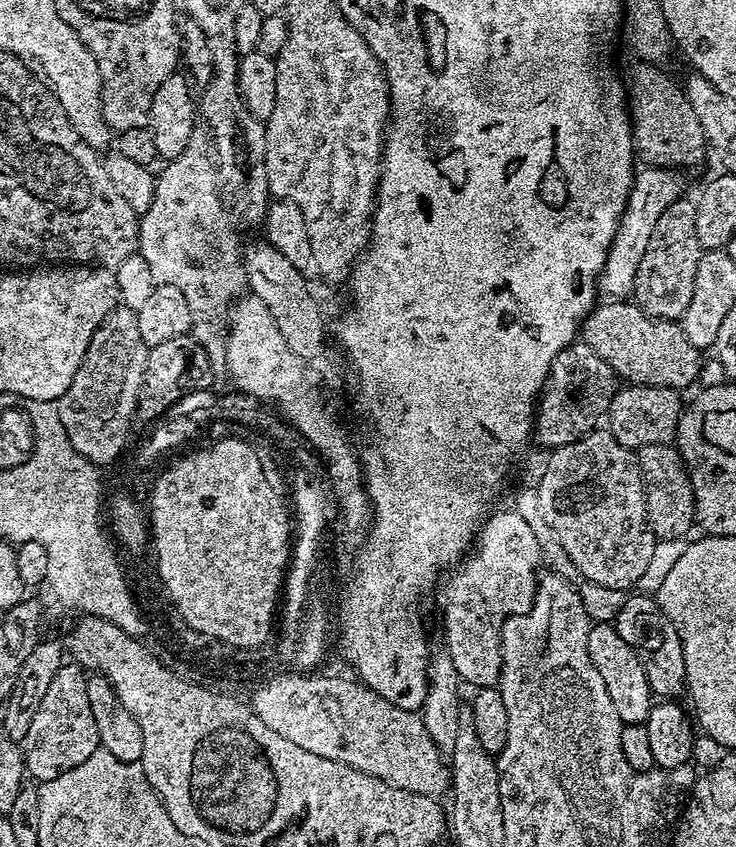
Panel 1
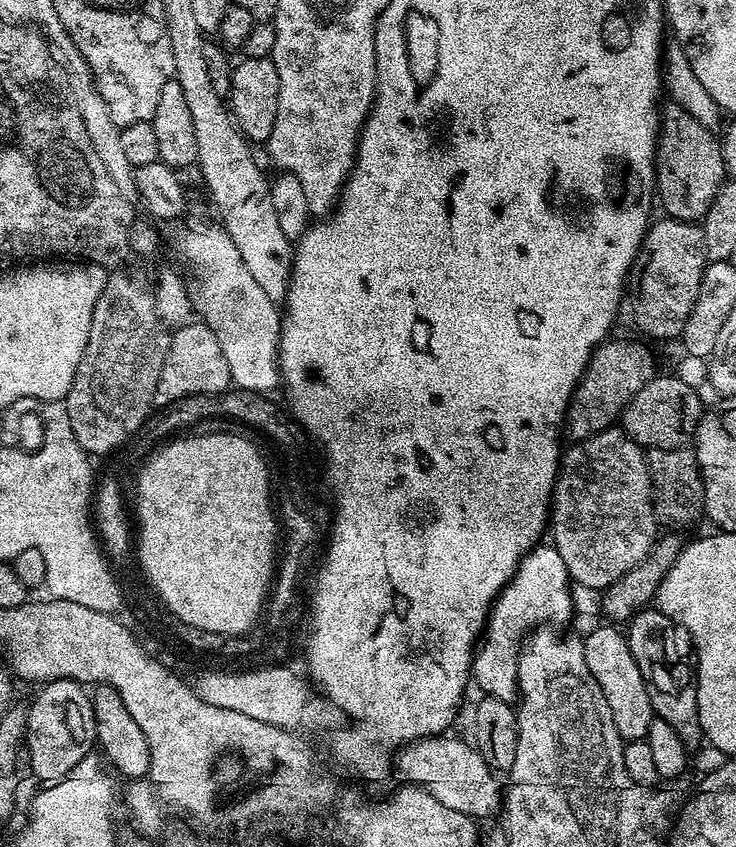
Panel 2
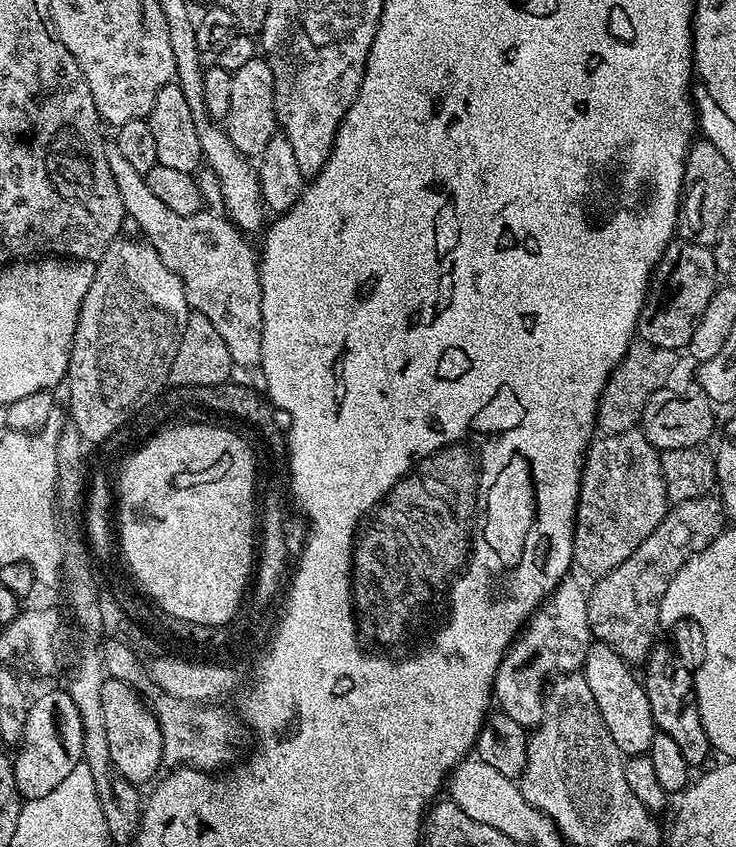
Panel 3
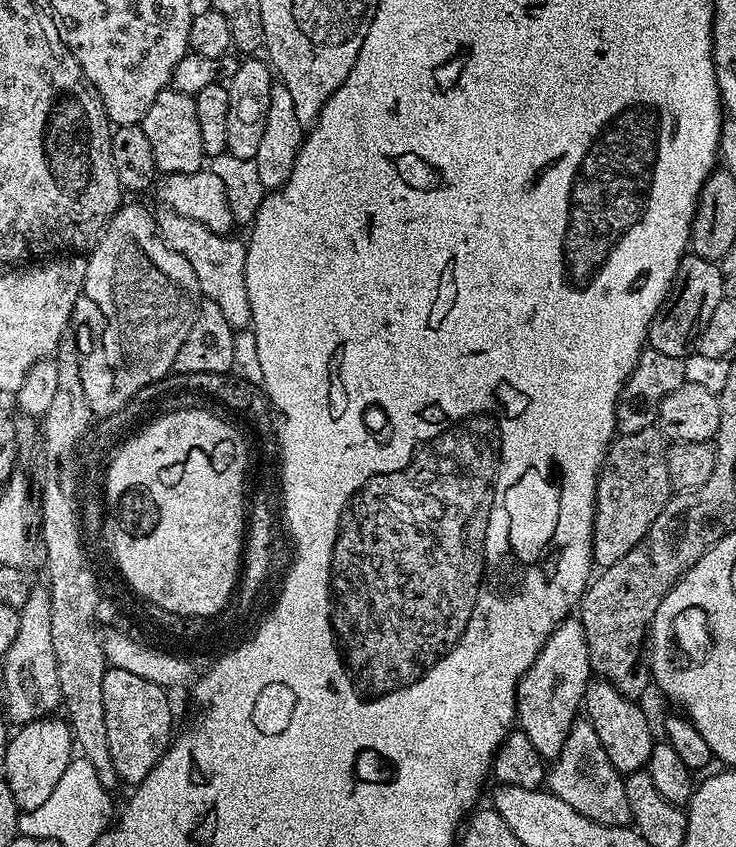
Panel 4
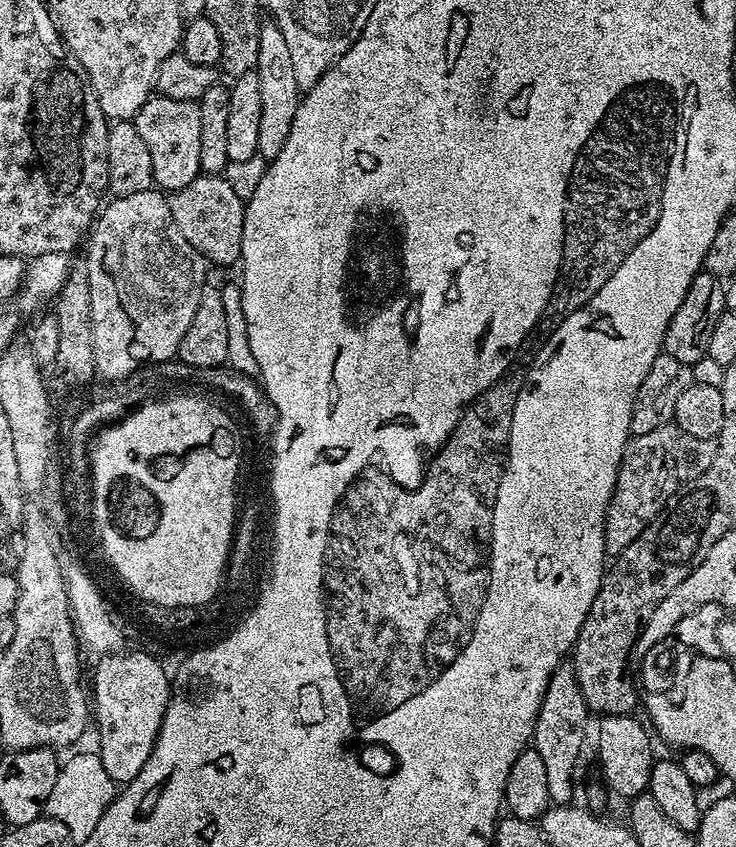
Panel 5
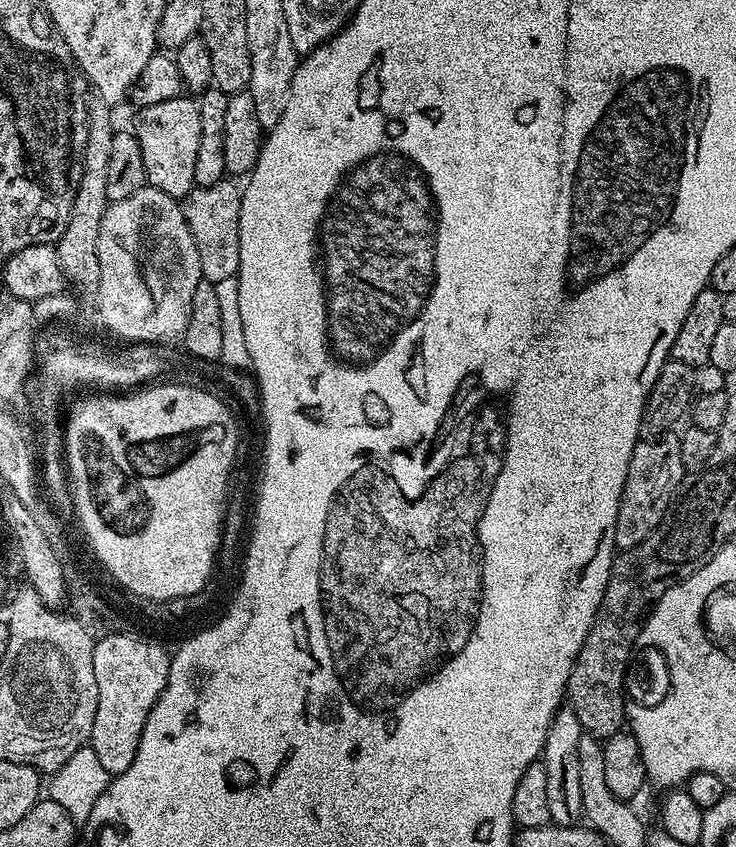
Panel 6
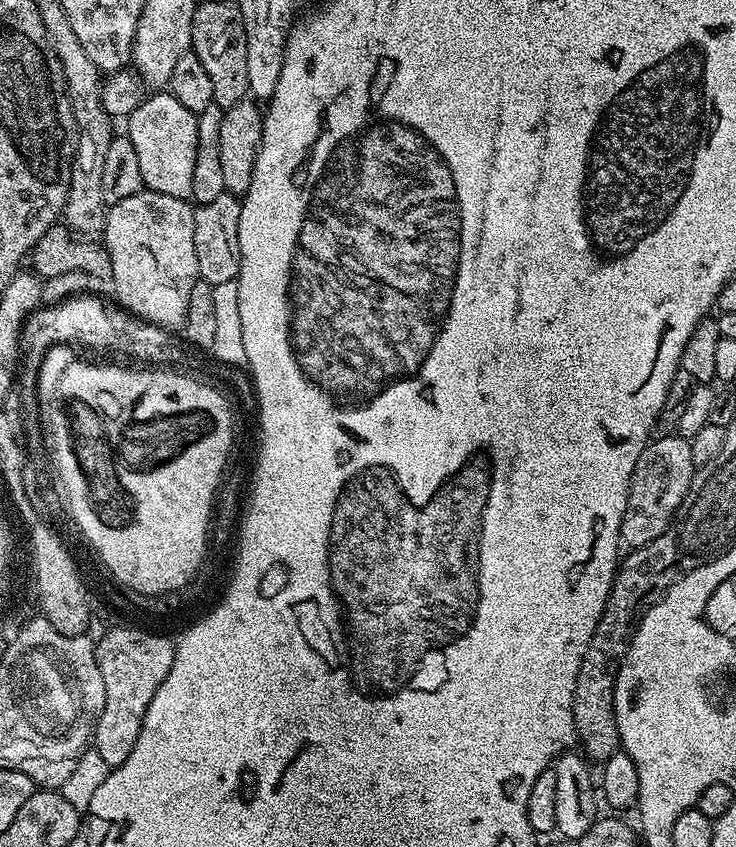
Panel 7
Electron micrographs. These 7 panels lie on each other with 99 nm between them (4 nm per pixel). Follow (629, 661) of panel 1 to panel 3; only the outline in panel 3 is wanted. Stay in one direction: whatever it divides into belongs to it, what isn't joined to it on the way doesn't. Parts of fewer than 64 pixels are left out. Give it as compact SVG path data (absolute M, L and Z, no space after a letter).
M593 642L586 650L586 658L582 674L586 678L586 686L594 693L594 702L598 702L598 714L602 714L602 722L606 722L606 730L610 730L610 738L614 738L614 746L625 757L642 756L648 753L652 740L656 736L656 723L654 714L650 714L650 698L646 698L641 677L634 673L633 665L627 664L621 656L610 646L599 642Z

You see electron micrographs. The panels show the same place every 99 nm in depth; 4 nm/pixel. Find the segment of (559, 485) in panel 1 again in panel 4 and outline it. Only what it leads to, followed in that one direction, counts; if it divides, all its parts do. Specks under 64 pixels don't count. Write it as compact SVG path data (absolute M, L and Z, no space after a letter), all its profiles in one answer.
M659 427L638 430L638 434L617 435L604 455L600 477L596 483L596 513L592 527L592 558L597 569L614 566L618 558L626 558L638 542L654 526L654 518L672 499L674 489L668 469L668 445Z

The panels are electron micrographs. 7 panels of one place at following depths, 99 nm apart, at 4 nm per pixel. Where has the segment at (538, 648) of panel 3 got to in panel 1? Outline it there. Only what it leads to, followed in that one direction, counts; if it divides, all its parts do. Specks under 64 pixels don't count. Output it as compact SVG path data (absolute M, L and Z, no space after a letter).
M515 510L495 512L485 519L474 551L444 584L446 656L451 660L457 677L463 683L465 680L473 684L476 690L499 685L504 661L500 637L504 631L505 612L532 604L538 586L536 567L542 564L538 538L534 538L534 530L526 526L526 518Z

